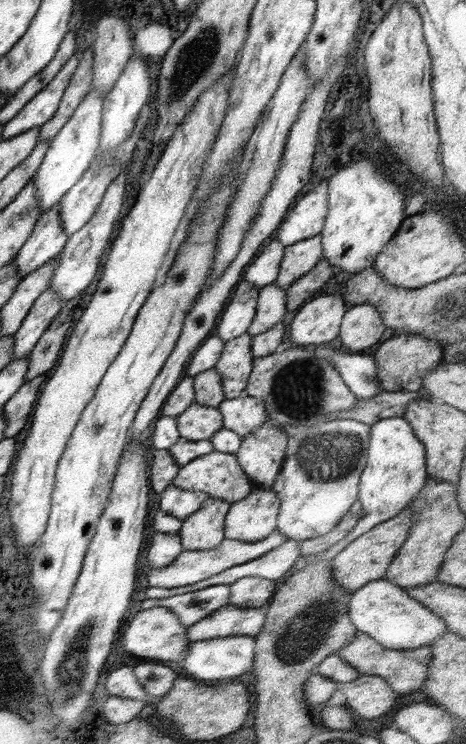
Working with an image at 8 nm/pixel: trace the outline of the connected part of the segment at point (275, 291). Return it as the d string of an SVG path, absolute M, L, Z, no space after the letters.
M272 284L259 291L256 314L247 332L256 336L270 330L287 312L286 290Z

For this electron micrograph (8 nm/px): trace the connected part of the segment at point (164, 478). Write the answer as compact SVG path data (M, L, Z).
M150 449L149 484L156 493L164 493L176 479L181 467L168 450Z

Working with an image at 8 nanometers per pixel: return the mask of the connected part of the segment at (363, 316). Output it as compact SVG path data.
M369 304L352 305L344 313L337 342L342 342L348 350L360 352L368 350L384 332L385 326L380 313Z

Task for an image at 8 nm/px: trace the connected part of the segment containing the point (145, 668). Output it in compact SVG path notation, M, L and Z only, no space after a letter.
M144 662L144 664L138 664L138 666L134 664L133 671L136 678L150 696L163 697L168 694L174 684L176 672L168 666L164 666L164 664L153 662Z

